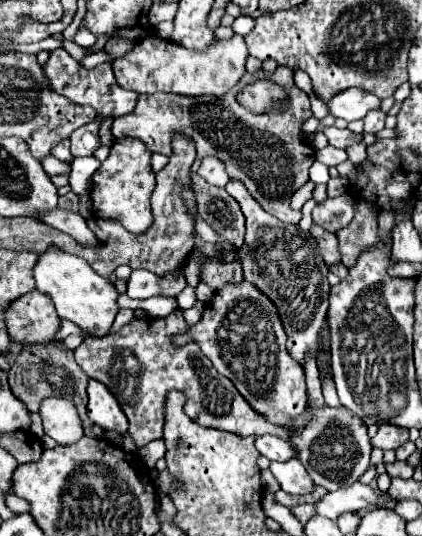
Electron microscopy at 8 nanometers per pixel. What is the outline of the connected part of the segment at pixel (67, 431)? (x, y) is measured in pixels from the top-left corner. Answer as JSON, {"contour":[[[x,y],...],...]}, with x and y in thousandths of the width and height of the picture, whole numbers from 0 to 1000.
{"contour":[[[111,743],[97,754],[102,802],[140,832],[168,832],[197,817],[197,795],[178,757],[164,746]]]}

